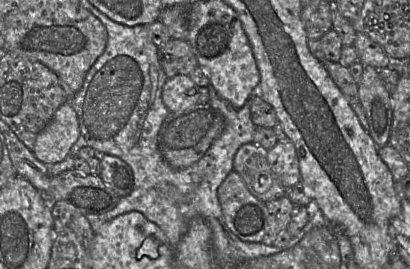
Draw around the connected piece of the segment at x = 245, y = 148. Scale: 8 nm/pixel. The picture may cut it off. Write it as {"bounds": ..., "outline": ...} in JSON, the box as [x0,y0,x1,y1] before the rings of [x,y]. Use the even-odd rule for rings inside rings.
{"bounds":[233,143,287,202],"outline":[[[255,143],[242,145],[235,154],[233,171],[238,173],[253,196],[269,202],[287,194],[287,188],[267,160],[268,150]]]}

